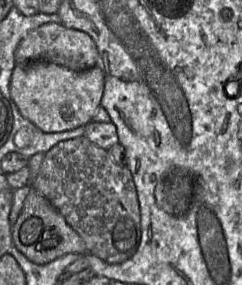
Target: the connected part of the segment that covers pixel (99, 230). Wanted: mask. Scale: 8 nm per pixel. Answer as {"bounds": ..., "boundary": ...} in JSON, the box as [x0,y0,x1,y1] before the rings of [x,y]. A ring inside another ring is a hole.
{"bounds":[31,136,141,264],"boundary":[[[85,136],[64,140],[45,153],[40,170],[31,186],[44,196],[79,234],[87,253],[109,264],[119,264],[131,258],[141,241],[141,216],[136,186],[127,166],[113,161],[108,150],[92,143]]]}

